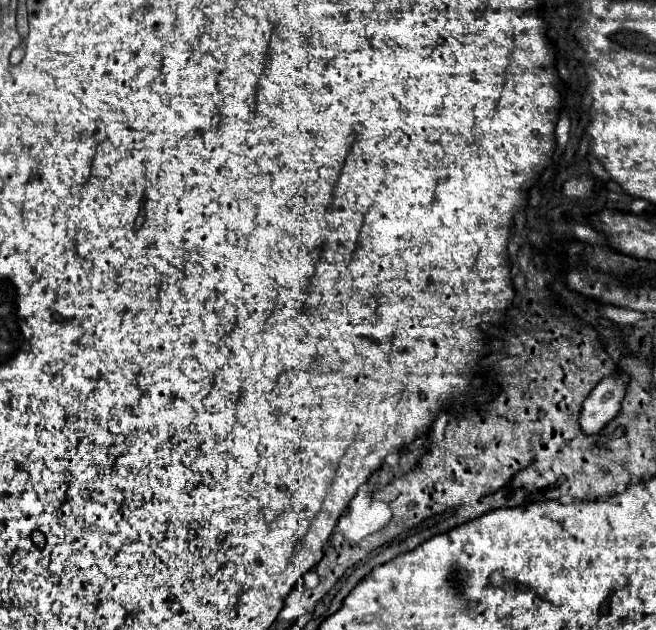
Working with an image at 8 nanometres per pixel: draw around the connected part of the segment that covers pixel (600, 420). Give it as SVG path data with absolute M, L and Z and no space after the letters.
M608 376L590 392L580 414L580 428L586 436L598 434L620 412L626 384L626 376Z

